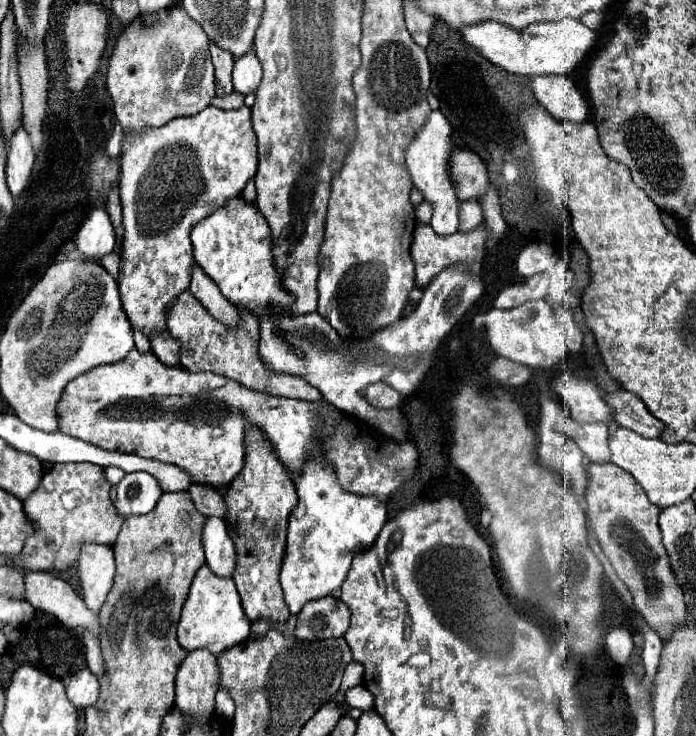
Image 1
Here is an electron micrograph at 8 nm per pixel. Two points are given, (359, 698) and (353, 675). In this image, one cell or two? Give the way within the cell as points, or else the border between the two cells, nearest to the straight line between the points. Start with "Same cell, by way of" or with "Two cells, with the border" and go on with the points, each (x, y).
Two cells, with the border (346, 708), (346, 702), (344, 701), (344, 693), (346, 693), (348, 689), (354, 688), (358, 685), (362, 685)

